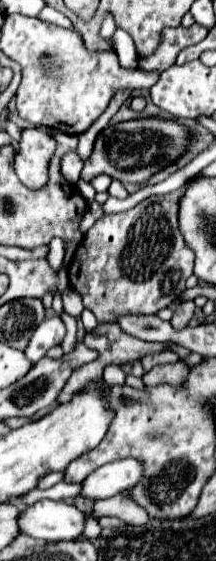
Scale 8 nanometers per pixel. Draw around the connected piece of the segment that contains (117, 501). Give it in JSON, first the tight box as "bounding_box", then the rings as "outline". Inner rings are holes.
{"bounding_box":[93,492,149,526],"outline":[[[119,492],[117,496],[107,498],[107,500],[97,500],[93,504],[95,504],[93,512],[97,514],[97,518],[115,516],[115,518],[131,524],[131,526],[141,526],[141,524],[149,522],[147,512],[141,506],[137,506],[131,498],[127,498],[125,492]]]}

